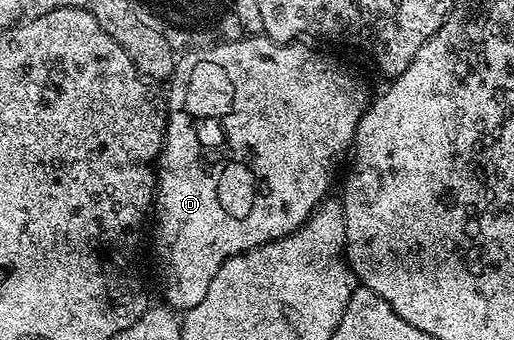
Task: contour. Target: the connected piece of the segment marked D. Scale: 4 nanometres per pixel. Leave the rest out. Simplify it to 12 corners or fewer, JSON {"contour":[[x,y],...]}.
{"contour":[[257,33],[177,56],[165,302],[327,198],[356,78]]}

